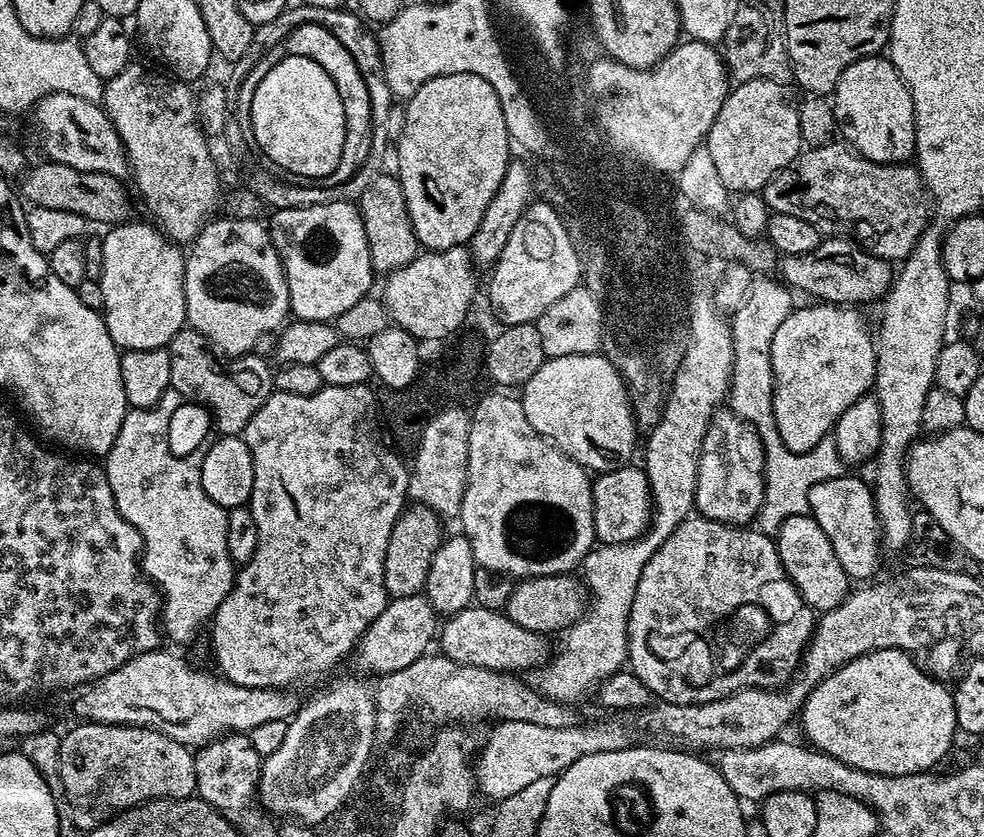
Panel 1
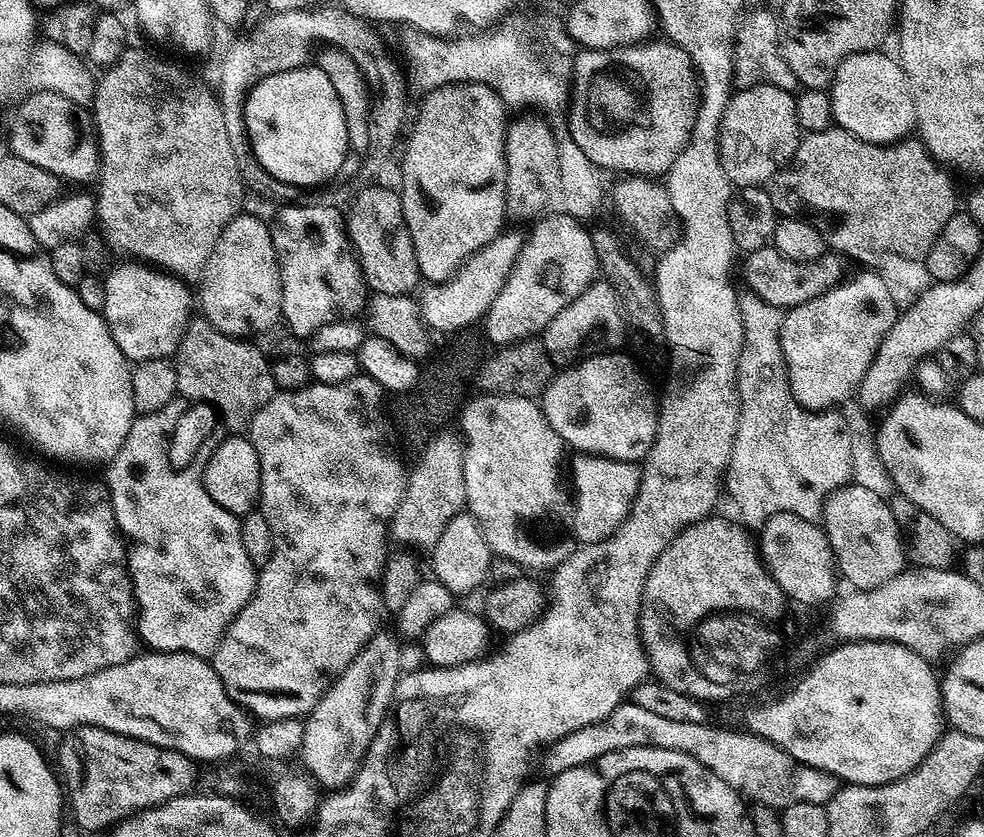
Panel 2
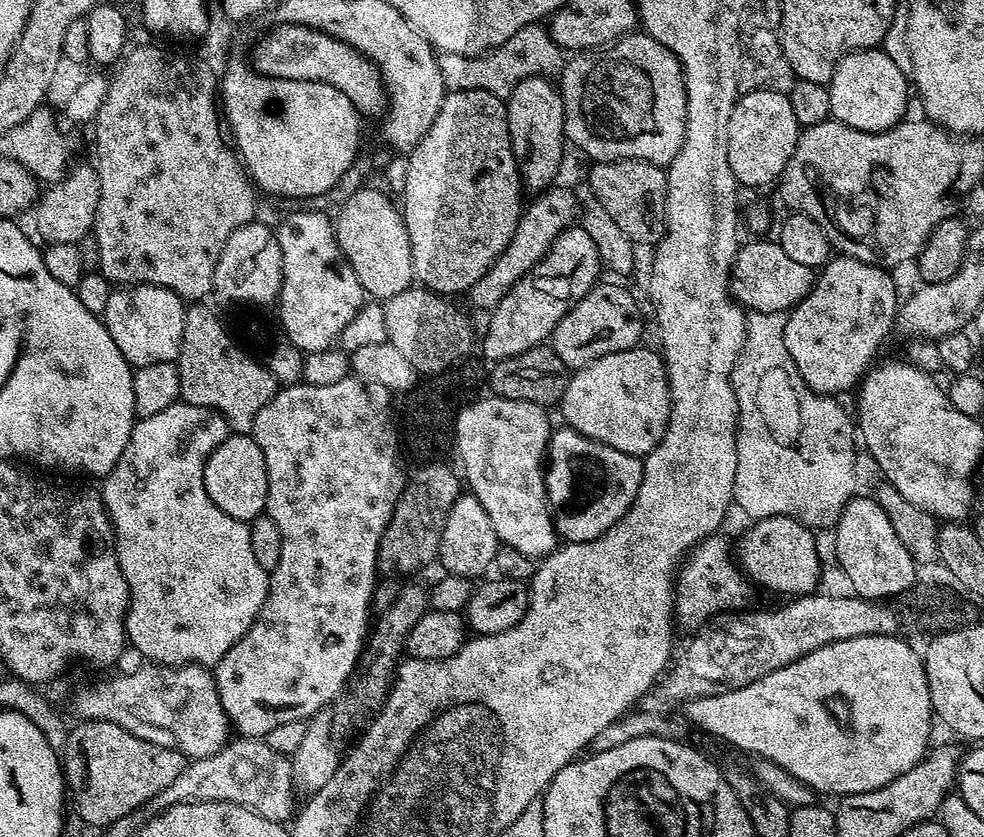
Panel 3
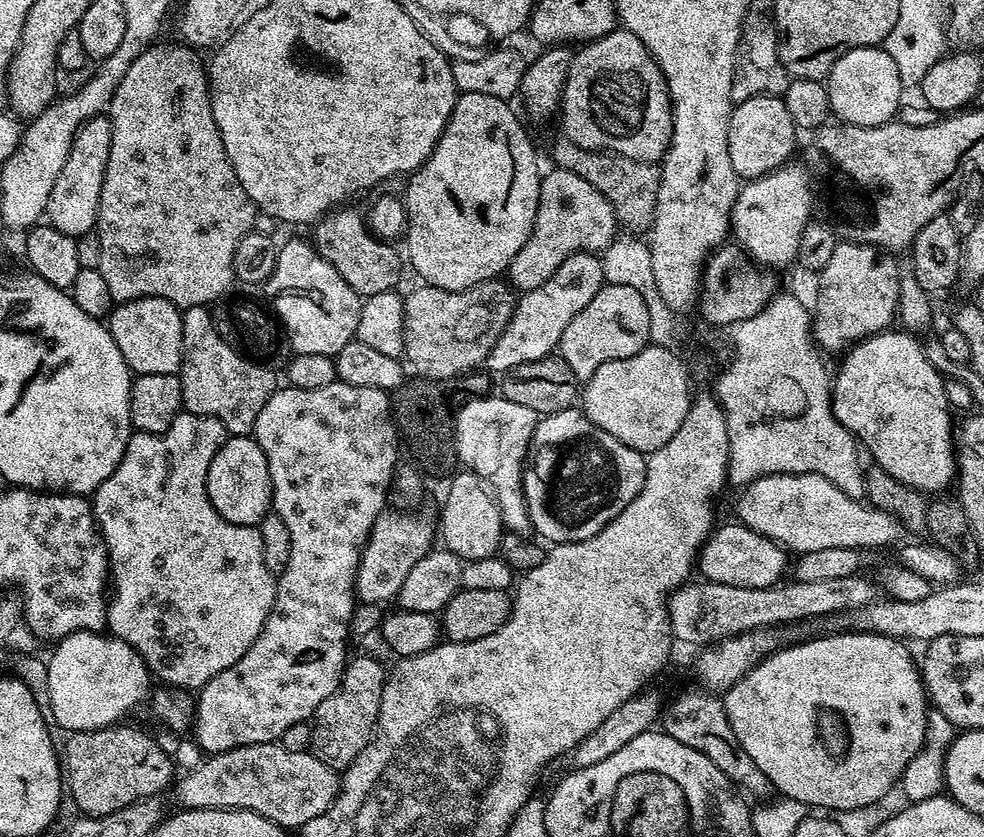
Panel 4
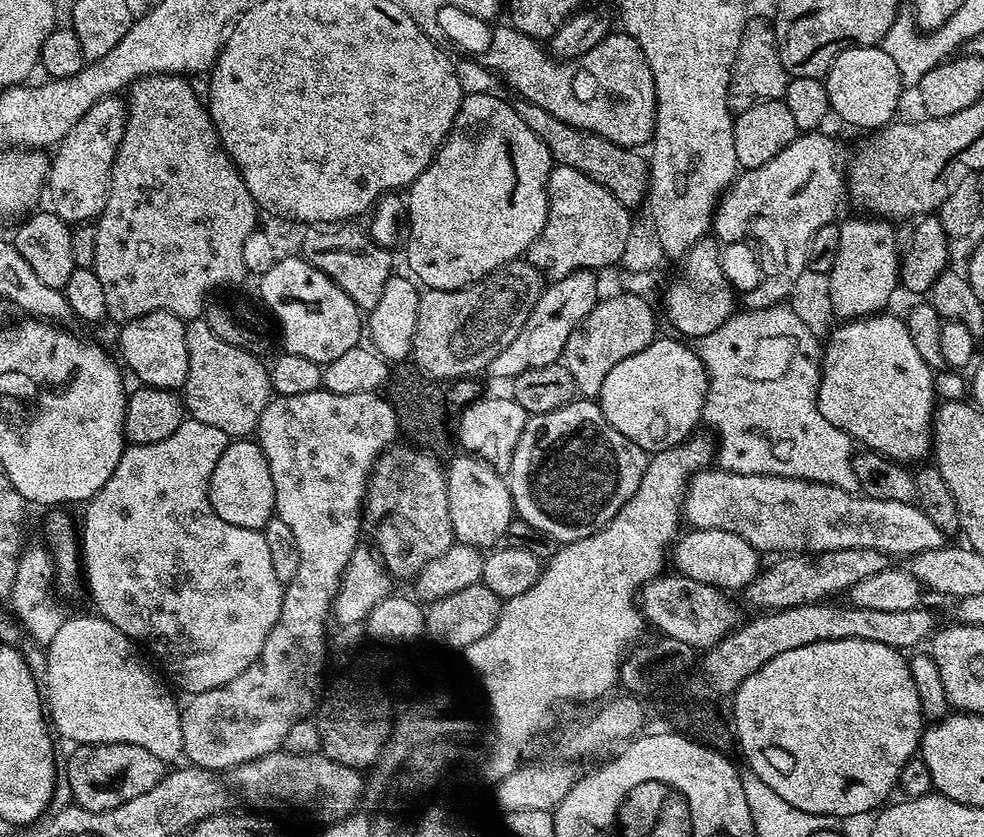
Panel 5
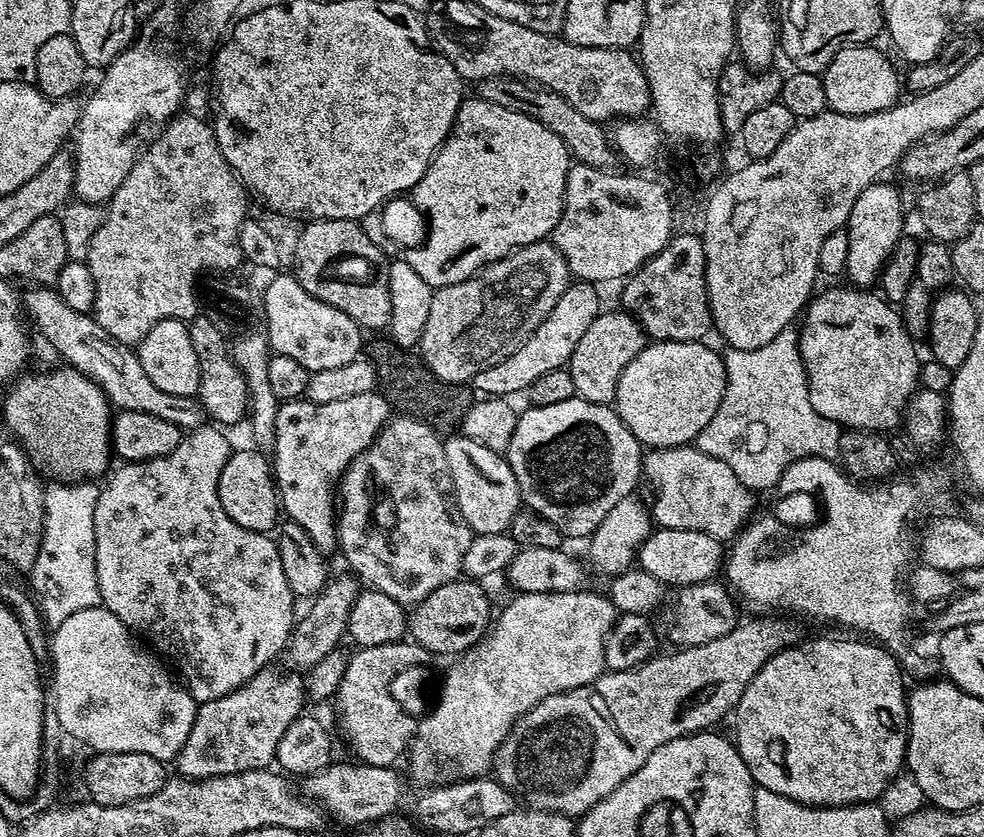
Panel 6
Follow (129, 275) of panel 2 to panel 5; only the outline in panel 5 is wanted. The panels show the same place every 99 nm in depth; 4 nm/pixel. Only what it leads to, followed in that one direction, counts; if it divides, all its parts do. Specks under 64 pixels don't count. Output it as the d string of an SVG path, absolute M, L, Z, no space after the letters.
M148 312L136 320L127 321L120 332L119 359L123 367L129 373L132 371L141 385L149 388L183 389L190 366L184 326L185 321L169 312Z

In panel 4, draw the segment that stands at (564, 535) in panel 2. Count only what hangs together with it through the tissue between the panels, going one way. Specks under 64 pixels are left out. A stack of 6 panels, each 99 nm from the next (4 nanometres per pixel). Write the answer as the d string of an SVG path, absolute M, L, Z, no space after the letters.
M489 394L467 401L456 413L456 454L461 465L475 472L490 489L509 533L529 531L524 497L524 465L536 429L538 414L527 406L510 402L503 394Z

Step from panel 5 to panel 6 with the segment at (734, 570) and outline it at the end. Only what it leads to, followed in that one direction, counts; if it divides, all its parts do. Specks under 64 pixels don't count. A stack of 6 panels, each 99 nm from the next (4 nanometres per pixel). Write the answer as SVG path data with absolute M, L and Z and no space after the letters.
M657 527L651 536L644 539L638 549L638 564L643 571L658 578L665 586L687 586L707 584L716 571L721 571L726 560L726 552L721 541L710 534L698 530L678 530L677 528Z

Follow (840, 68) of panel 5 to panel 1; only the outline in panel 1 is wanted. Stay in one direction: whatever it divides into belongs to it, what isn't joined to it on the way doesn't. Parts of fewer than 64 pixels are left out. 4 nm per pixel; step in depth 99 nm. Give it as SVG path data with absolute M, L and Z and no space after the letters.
M877 54L846 66L830 99L842 136L844 132L843 139L866 158L879 164L903 164L913 159L916 151L914 102L891 60Z

